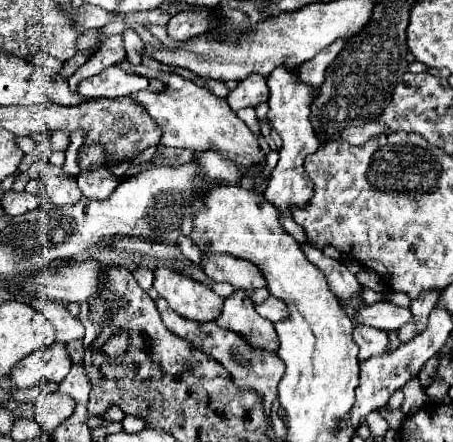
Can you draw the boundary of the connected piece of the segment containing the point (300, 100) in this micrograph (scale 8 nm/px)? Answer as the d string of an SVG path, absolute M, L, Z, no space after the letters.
M285 64L281 68L275 68L269 74L267 86L271 90L267 118L269 118L271 126L283 138L283 146L279 150L279 162L269 176L269 186L263 192L263 196L277 208L289 210L289 206L305 206L311 200L311 192L313 192L313 182L311 182L311 178L307 178L307 174L303 170L303 160L305 160L305 156L317 152L317 148L319 148L319 140L309 122L309 106L315 100L315 96L313 96L315 86L301 82L297 76L297 68L287 68Z

